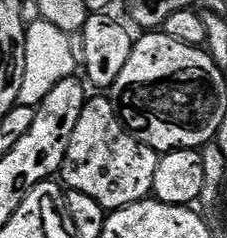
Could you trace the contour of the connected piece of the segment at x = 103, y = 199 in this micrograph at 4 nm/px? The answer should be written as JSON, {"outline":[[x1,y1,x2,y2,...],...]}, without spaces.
{"outline":[[91,97,81,109,81,118,77,120,77,126,73,128,73,137,69,137,69,149,65,153,61,179,70,190,86,193,88,197,93,197,93,201,97,201,97,205,101,205,104,211,110,213,139,203,152,194,153,177,157,174,160,158,160,152,137,141,137,137,133,137,124,127,119,120,119,114,115,112,115,104,111,102,110,98,95,99,95,97]]}

